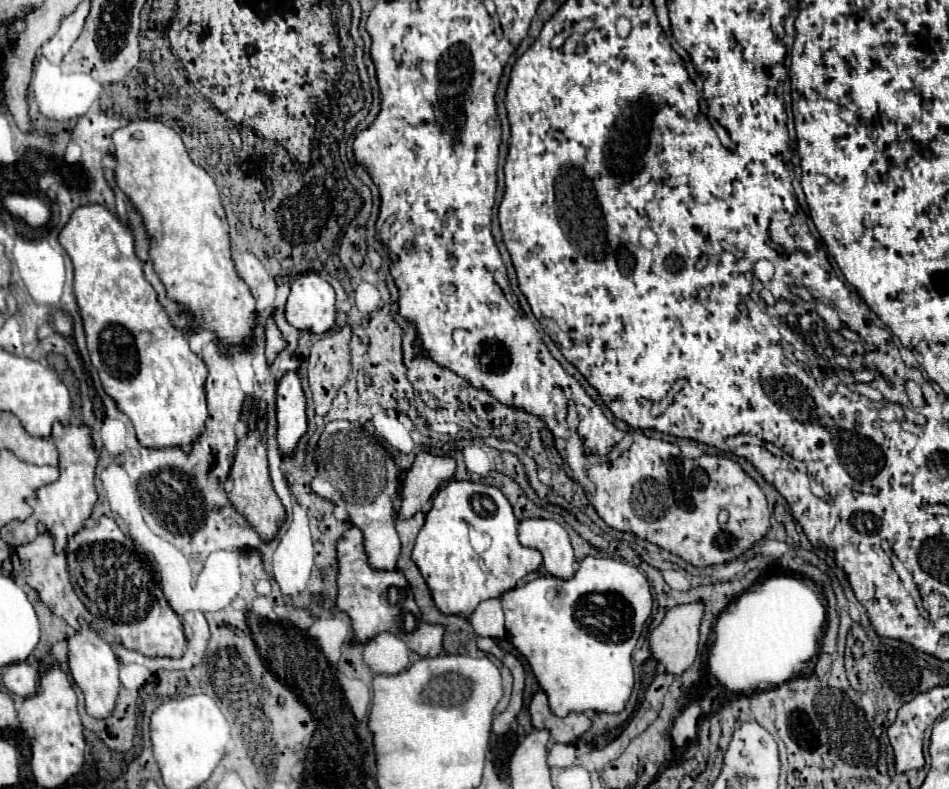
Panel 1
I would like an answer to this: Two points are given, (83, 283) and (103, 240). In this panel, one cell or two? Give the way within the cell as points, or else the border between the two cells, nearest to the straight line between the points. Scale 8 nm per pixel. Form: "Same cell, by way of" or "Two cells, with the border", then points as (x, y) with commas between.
Same cell, by way of (95, 261)

